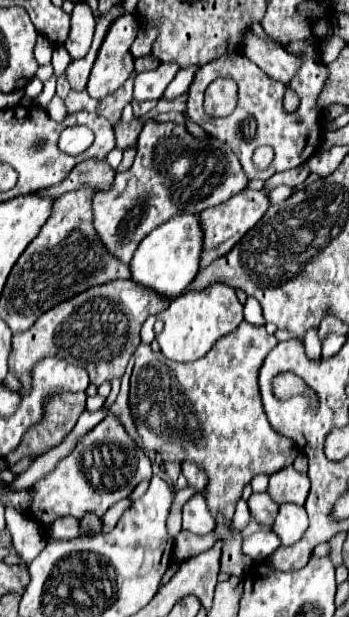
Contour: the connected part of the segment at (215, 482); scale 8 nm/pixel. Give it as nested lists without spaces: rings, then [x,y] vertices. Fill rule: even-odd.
[[[242,320],[232,334],[222,336],[212,350],[196,360],[196,362],[174,362],[168,360],[160,352],[152,352],[150,346],[140,344],[134,352],[134,370],[130,378],[130,414],[134,418],[136,430],[148,450],[156,450],[162,460],[170,462],[184,462],[190,460],[196,466],[200,466],[206,476],[208,484],[204,490],[204,498],[208,504],[208,510],[218,516],[220,512],[224,514],[226,522],[232,520],[234,508],[238,498],[242,496],[242,488],[250,484],[252,476],[256,474],[274,474],[286,466],[290,466],[296,456],[298,456],[298,446],[294,440],[278,434],[272,430],[268,424],[268,419],[262,402],[260,402],[260,392],[258,392],[258,382],[256,382],[256,370],[260,370],[260,362],[264,360],[264,354],[276,346],[276,338],[266,332],[264,326],[254,326],[246,320]],[[180,398],[182,402],[196,414],[198,426],[188,428],[188,412],[180,412]]]

